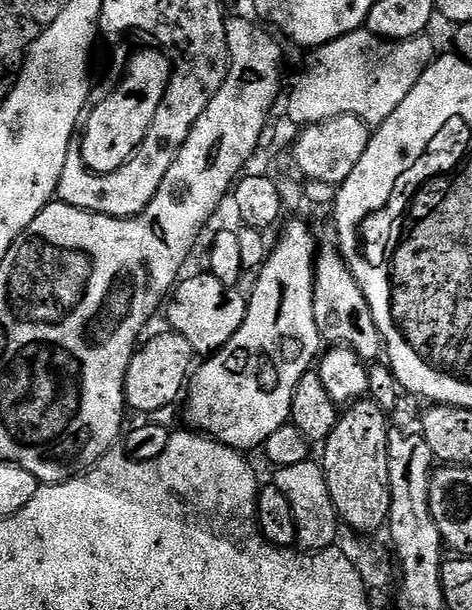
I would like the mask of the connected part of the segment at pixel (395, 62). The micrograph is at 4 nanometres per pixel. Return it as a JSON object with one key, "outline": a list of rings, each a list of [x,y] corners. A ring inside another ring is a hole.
{"outline":[[[363,28],[354,30],[351,34],[340,36],[323,46],[315,46],[305,55],[304,65],[294,86],[294,91],[286,98],[288,108],[286,116],[296,122],[298,127],[319,126],[321,122],[327,122],[329,118],[340,116],[356,116],[361,122],[371,128],[381,126],[392,112],[404,104],[404,96],[416,88],[420,76],[424,76],[426,69],[434,63],[436,51],[434,42],[430,36],[409,38],[403,42],[388,42],[384,38],[378,38],[369,30]]]}

